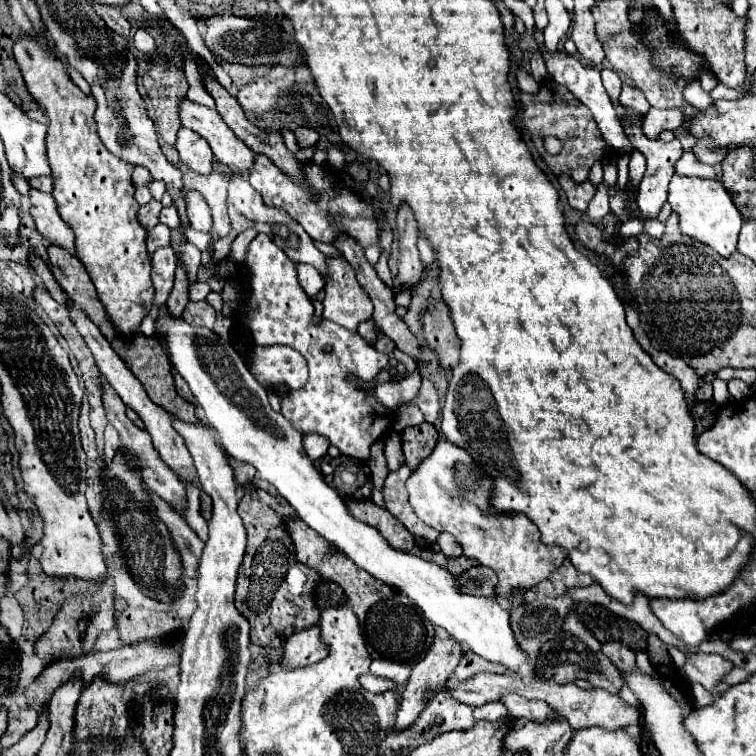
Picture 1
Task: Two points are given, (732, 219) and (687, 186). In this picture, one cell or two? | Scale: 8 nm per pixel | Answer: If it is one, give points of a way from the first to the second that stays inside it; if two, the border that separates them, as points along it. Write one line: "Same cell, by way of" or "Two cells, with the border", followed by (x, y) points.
Same cell, by way of (713, 204)

